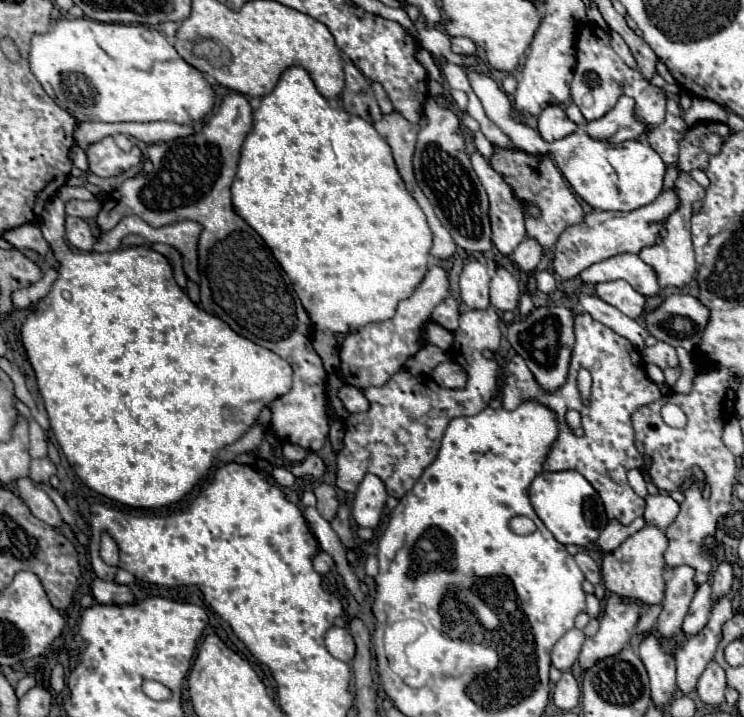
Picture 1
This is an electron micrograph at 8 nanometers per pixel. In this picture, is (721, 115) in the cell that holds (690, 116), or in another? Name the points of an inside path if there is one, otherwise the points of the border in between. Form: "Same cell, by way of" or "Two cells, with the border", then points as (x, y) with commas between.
Same cell, by way of (706, 111)

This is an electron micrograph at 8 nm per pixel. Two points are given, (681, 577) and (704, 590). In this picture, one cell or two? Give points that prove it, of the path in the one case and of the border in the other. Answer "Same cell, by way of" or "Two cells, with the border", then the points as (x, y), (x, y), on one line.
Two cells, with the border (681, 632), (684, 617), (688, 614), (690, 603), (692, 602), (694, 595), (696, 594), (697, 588)

